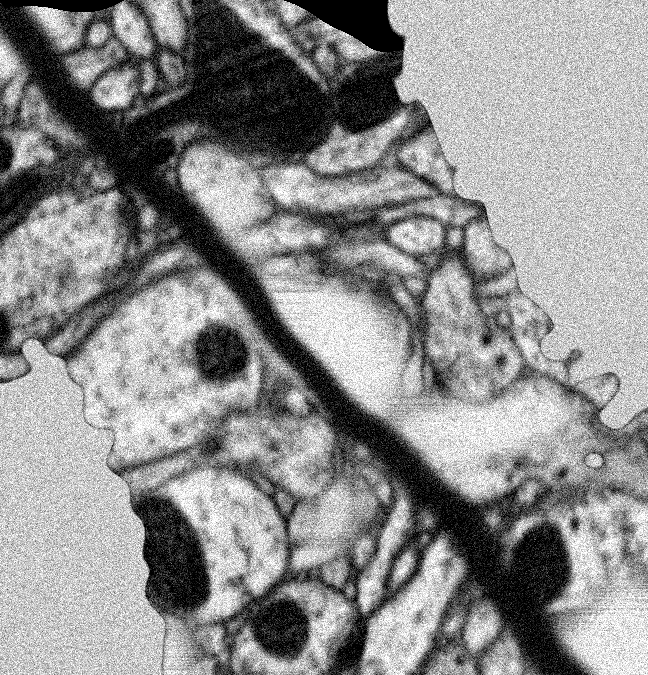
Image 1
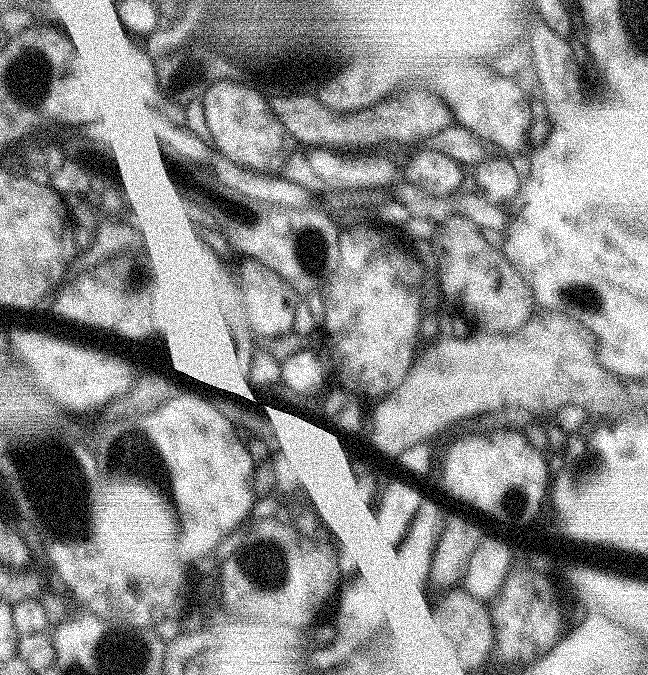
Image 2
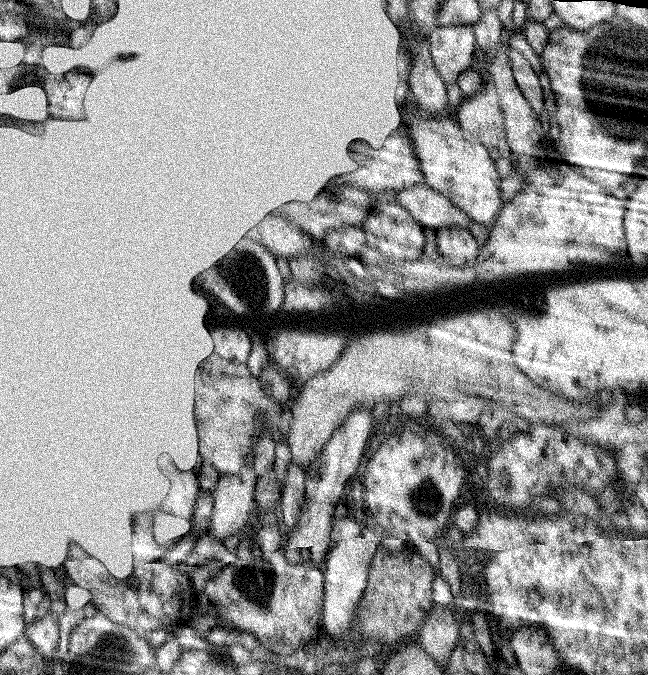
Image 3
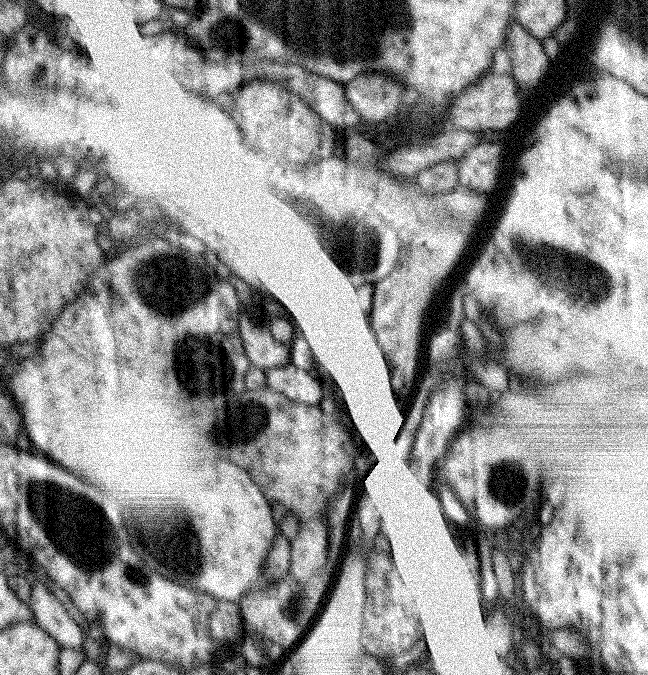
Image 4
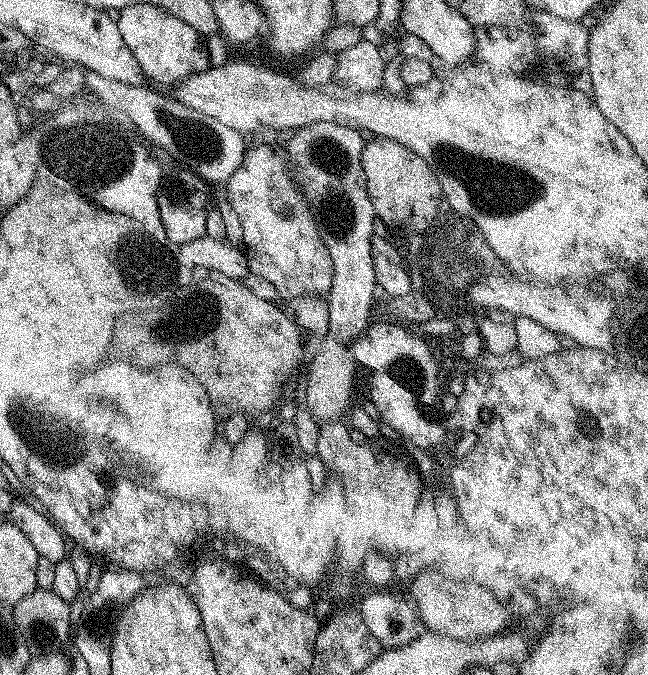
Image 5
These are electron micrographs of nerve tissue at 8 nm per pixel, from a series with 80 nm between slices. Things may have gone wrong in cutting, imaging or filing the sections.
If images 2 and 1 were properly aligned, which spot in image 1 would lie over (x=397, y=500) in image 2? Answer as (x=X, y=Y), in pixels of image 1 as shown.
(x=399, y=566)

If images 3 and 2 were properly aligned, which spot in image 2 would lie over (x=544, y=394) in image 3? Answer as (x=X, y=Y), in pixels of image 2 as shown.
(x=617, y=389)

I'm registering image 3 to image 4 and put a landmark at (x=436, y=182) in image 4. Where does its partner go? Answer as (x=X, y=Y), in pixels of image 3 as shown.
(x=346, y=241)

